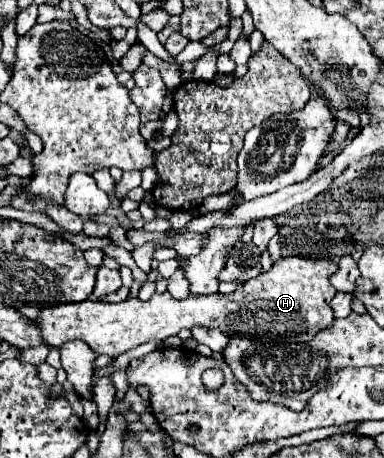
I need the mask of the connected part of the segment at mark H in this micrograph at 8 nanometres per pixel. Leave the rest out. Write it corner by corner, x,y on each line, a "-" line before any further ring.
304,257
278,259
270,271
260,273
254,279
244,281
234,293
216,295
190,295
186,299
174,299
168,291
154,293
148,301
128,297
120,303
80,301
46,307
36,319
42,327
42,339
46,345
60,347
66,341
82,339
94,353
118,357
120,353
134,349
146,341
164,341
170,335
178,335
180,329
192,327
216,327
226,337
244,337
252,341
310,341
318,331
326,329
334,321
330,301
336,289
330,283
330,275
336,271
336,263

